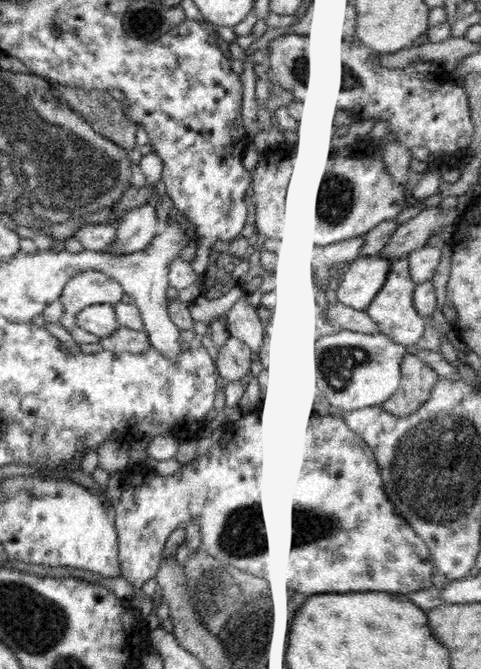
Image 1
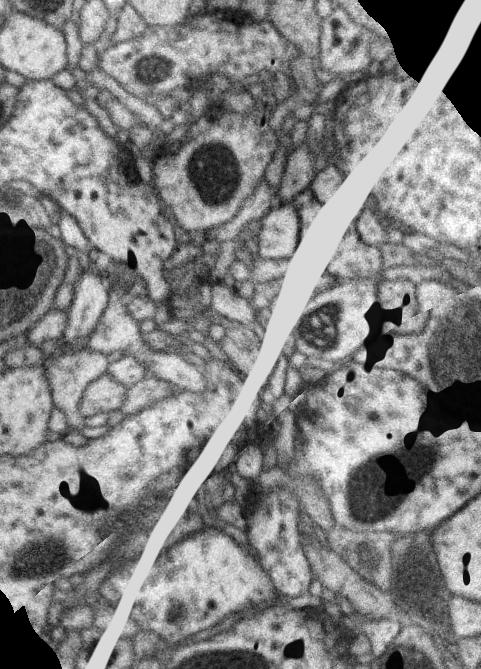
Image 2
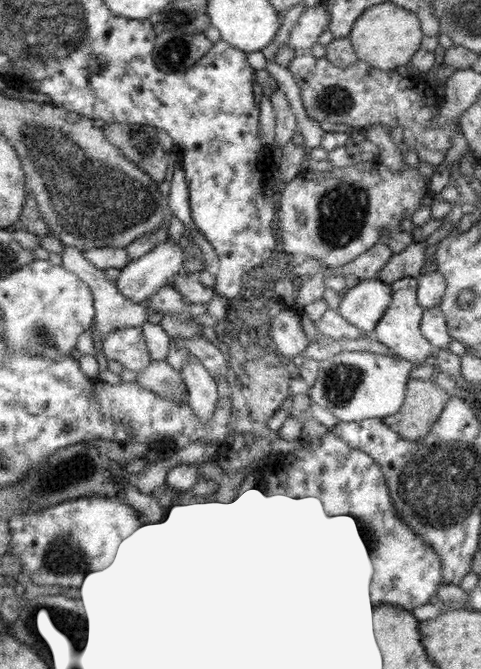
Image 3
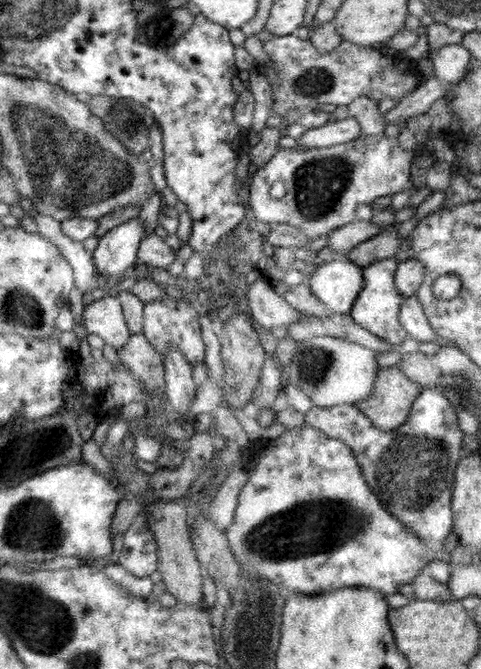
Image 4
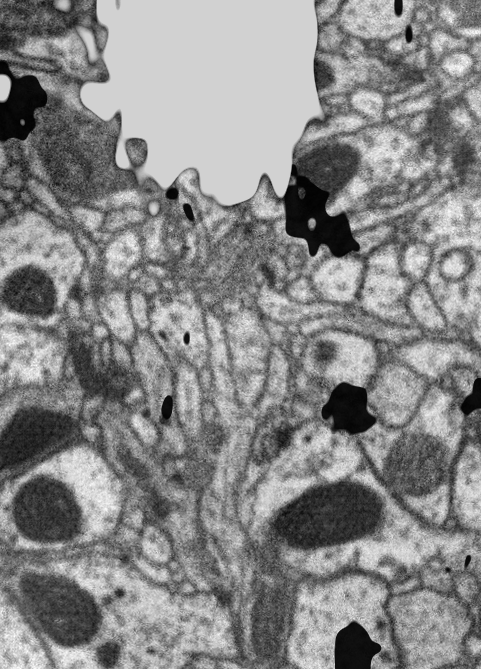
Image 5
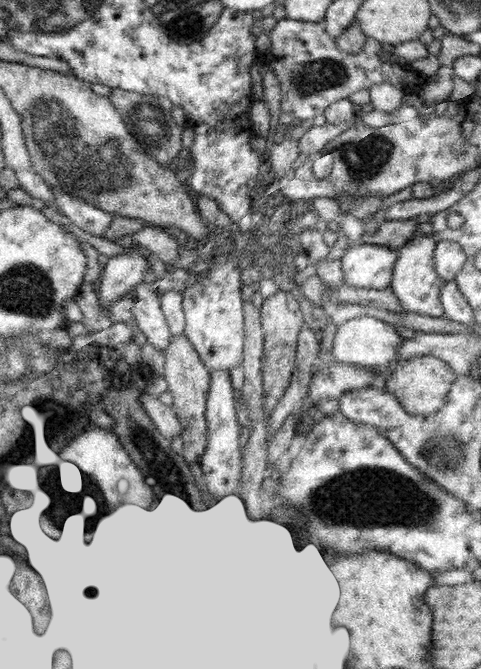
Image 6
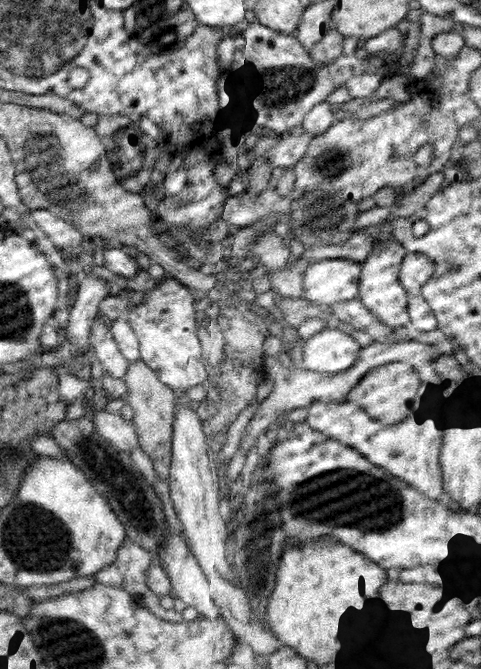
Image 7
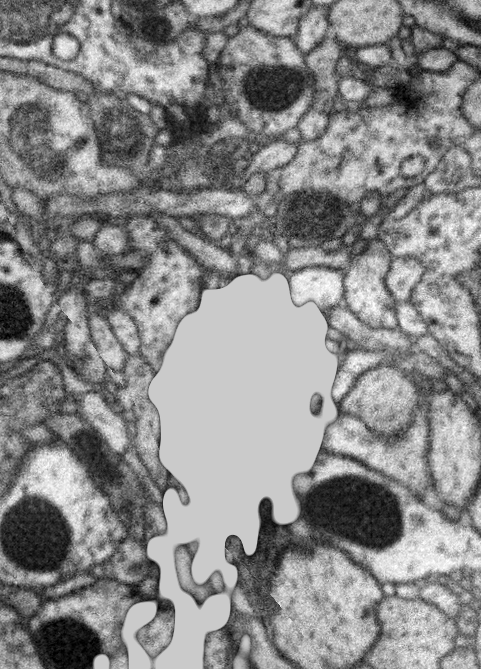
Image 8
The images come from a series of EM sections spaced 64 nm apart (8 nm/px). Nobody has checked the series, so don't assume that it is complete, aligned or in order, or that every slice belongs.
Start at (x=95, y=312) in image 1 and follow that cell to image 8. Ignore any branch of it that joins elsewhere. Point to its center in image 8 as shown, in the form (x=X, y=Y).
(x=110, y=351)

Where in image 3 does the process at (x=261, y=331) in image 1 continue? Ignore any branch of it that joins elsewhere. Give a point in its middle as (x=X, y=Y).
(x=286, y=331)

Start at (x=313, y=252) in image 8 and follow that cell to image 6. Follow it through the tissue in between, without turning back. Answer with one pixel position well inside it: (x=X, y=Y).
(x=393, y=234)

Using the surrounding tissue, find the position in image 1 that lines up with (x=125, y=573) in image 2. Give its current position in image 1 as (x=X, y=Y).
(x=4, y=485)

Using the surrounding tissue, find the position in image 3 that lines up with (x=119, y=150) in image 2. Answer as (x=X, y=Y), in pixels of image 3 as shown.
(x=267, y=150)

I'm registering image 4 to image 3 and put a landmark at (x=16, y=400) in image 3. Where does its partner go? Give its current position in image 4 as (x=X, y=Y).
(x=0, y=372)

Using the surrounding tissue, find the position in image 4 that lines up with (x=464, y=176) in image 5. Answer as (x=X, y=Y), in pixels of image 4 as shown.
(x=457, y=189)

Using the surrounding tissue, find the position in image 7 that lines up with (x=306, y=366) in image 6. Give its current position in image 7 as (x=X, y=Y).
(x=272, y=373)

